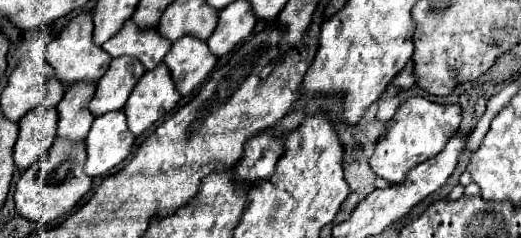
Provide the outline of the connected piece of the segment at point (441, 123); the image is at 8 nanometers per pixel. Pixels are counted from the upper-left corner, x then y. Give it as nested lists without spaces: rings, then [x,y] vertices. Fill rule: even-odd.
[[[421,95],[407,97],[397,107],[393,119],[387,123],[387,133],[377,141],[375,153],[371,157],[371,169],[389,183],[403,183],[407,173],[415,165],[431,159],[435,153],[439,153],[439,149],[443,149],[447,137],[451,137],[451,133],[459,129],[459,123],[461,123],[459,105],[433,103]]]

